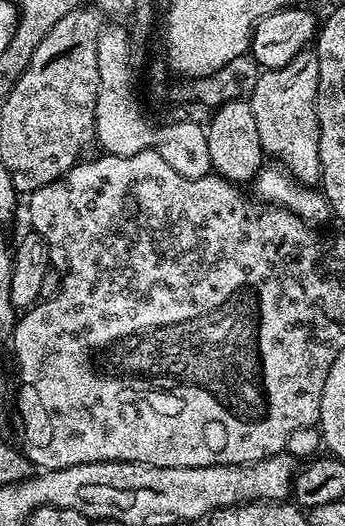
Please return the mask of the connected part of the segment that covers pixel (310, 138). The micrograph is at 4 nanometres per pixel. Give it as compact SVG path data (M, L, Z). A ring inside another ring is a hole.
M315 50L298 52L286 65L265 70L258 77L250 96L254 121L258 125L258 141L262 141L265 156L272 155L277 164L305 185L320 182L320 130L316 116L318 97L318 57Z

